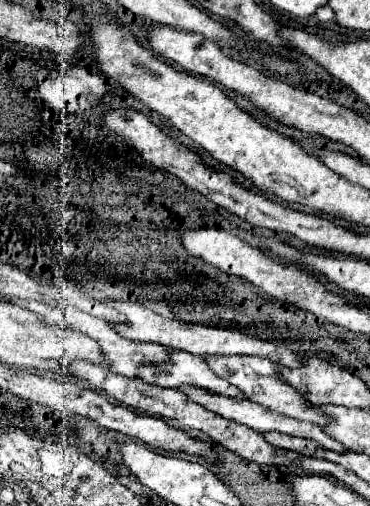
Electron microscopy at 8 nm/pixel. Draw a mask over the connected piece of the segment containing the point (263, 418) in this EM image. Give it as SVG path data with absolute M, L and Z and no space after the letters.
M181 387L181 391L191 399L191 401L195 401L195 403L199 403L199 405L203 405L203 407L207 407L207 409L211 409L213 413L217 413L217 415L221 415L221 417L225 417L225 419L233 419L233 421L237 421L237 423L241 423L241 425L247 425L247 427L251 427L251 429L255 429L257 433L269 433L269 431L279 431L279 433L285 433L285 435L293 435L293 437L305 437L305 439L313 439L313 441L317 441L321 447L325 447L325 449L331 449L331 451L337 451L337 453L345 453L347 449L337 441L337 439L333 439L333 437L329 437L319 425L315 425L315 423L305 423L305 421L297 421L297 419L291 419L291 417L285 417L285 415L281 415L281 413L273 413L271 409L265 409L263 405L257 405L257 403L253 403L253 401L247 401L247 399L243 399L243 401L237 401L237 399L229 399L229 397L217 397L217 395L213 395L213 393L209 393L209 391L203 391L203 389L193 389L193 387Z

